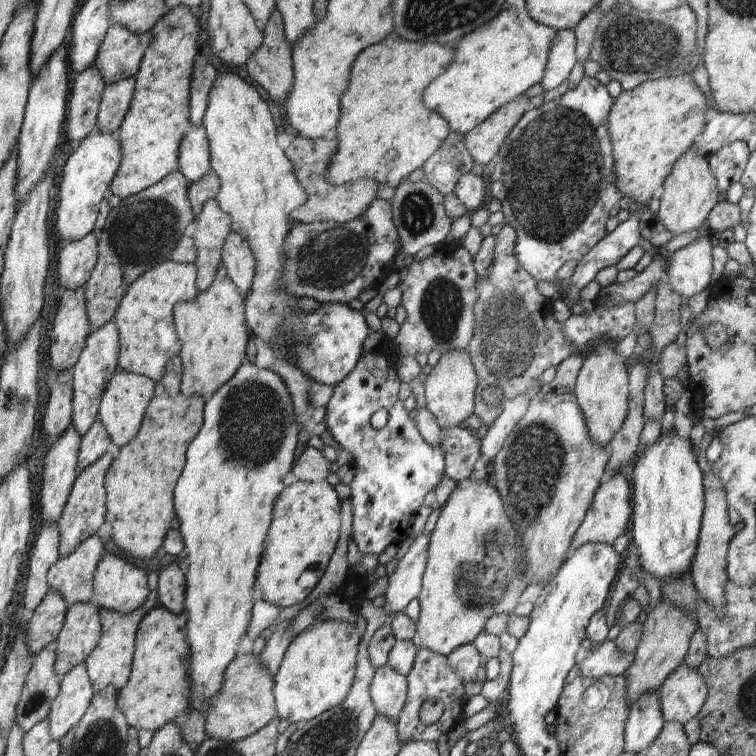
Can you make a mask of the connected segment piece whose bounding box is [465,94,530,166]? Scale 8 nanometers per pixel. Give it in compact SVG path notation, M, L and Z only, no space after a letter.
M522 94L511 103L501 106L484 122L467 132L465 145L474 162L479 162L483 166L488 164L508 138L512 127L529 109L529 98Z

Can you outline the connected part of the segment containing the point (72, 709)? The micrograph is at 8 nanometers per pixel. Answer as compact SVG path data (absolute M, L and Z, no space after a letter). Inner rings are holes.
M84 663L75 666L68 674L61 677L59 693L52 701L47 718L49 731L54 740L60 741L69 730L75 728L86 714L94 693Z

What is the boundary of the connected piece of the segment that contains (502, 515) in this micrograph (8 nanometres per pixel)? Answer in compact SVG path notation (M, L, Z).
M485 478L479 481L466 479L465 481L458 483L457 487L449 495L444 508L442 508L439 514L436 525L429 536L428 546L427 563L423 574L421 591L417 596L420 604L420 615L418 622L416 623L416 636L420 642L419 648L429 648L435 653L448 656L455 648L468 643L473 643L474 639L484 630L484 627L486 626L485 622L492 615L501 615L502 613L510 615L514 608L518 606L520 603L520 595L529 585L529 576L525 571L527 564L525 563L525 552L523 551L524 545L520 531L514 526L512 519L508 516L493 481L489 482L489 479Z

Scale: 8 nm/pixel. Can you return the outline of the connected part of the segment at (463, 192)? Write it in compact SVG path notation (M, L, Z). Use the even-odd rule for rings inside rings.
M471 172L463 174L458 178L453 193L470 213L486 207L489 200L485 178Z

